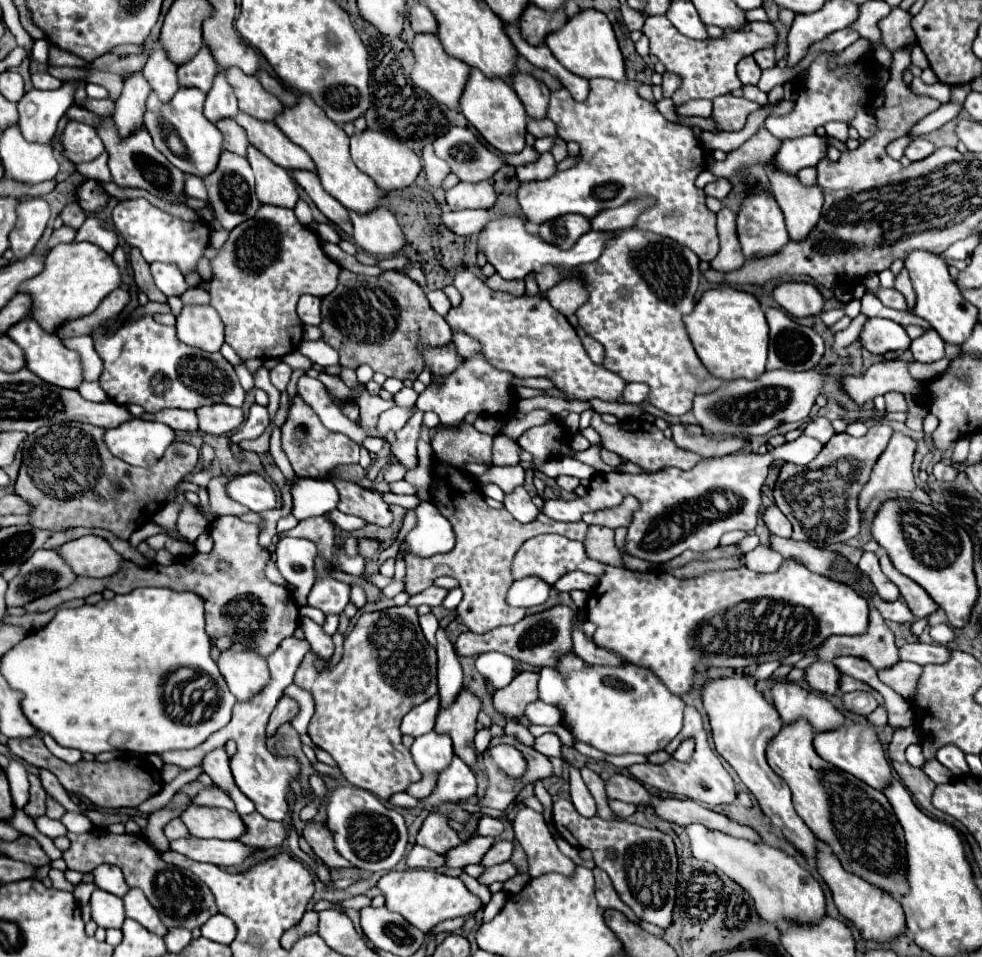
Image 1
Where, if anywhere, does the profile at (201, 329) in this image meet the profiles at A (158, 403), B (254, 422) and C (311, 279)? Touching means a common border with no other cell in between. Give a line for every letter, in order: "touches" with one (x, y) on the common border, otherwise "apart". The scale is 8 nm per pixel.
A: touches (192, 345)
B: apart
C: touches (221, 320)

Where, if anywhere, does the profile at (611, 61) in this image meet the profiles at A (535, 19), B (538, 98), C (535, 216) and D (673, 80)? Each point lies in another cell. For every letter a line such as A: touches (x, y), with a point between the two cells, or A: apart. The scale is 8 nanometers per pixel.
A: touches (556, 31)
B: apart
C: touches (609, 79)
D: apart

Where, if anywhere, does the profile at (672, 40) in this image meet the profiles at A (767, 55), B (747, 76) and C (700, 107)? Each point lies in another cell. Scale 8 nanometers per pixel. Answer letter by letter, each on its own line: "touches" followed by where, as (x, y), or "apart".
A: touches (762, 46)
B: touches (736, 69)
C: touches (694, 100)

